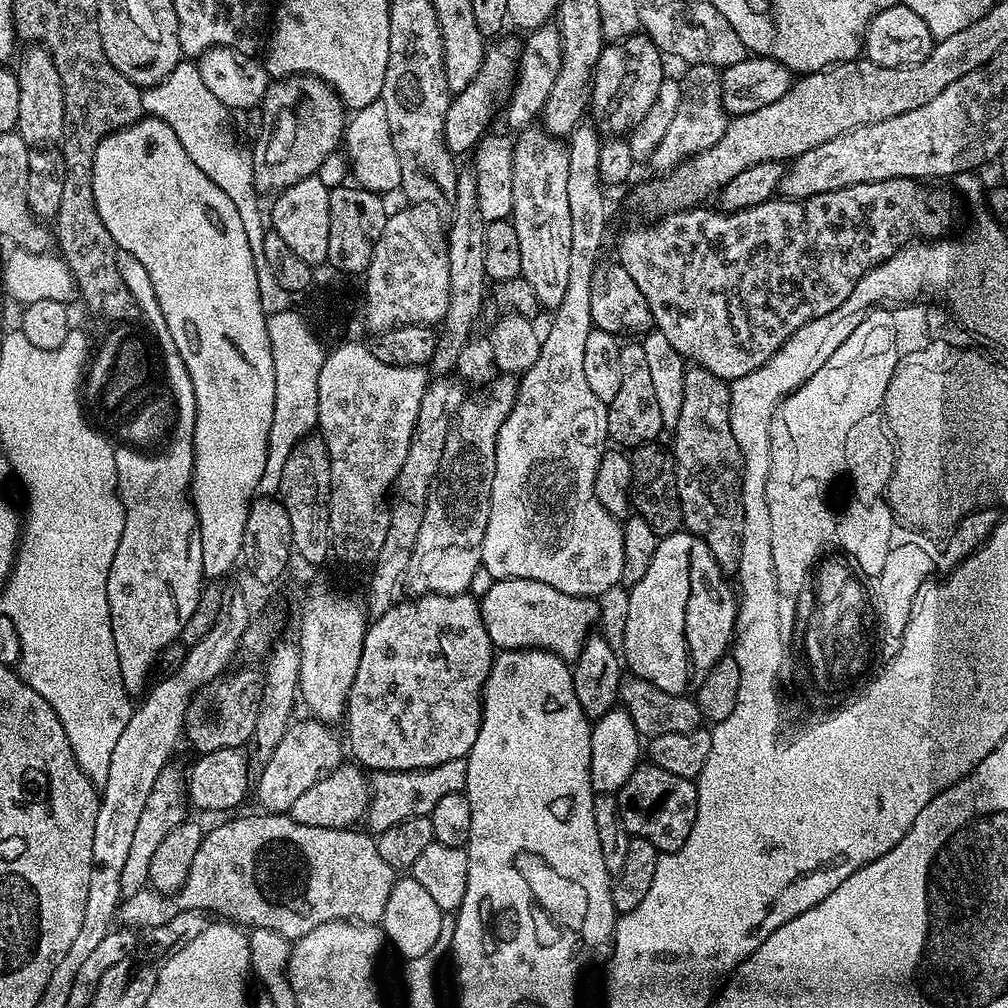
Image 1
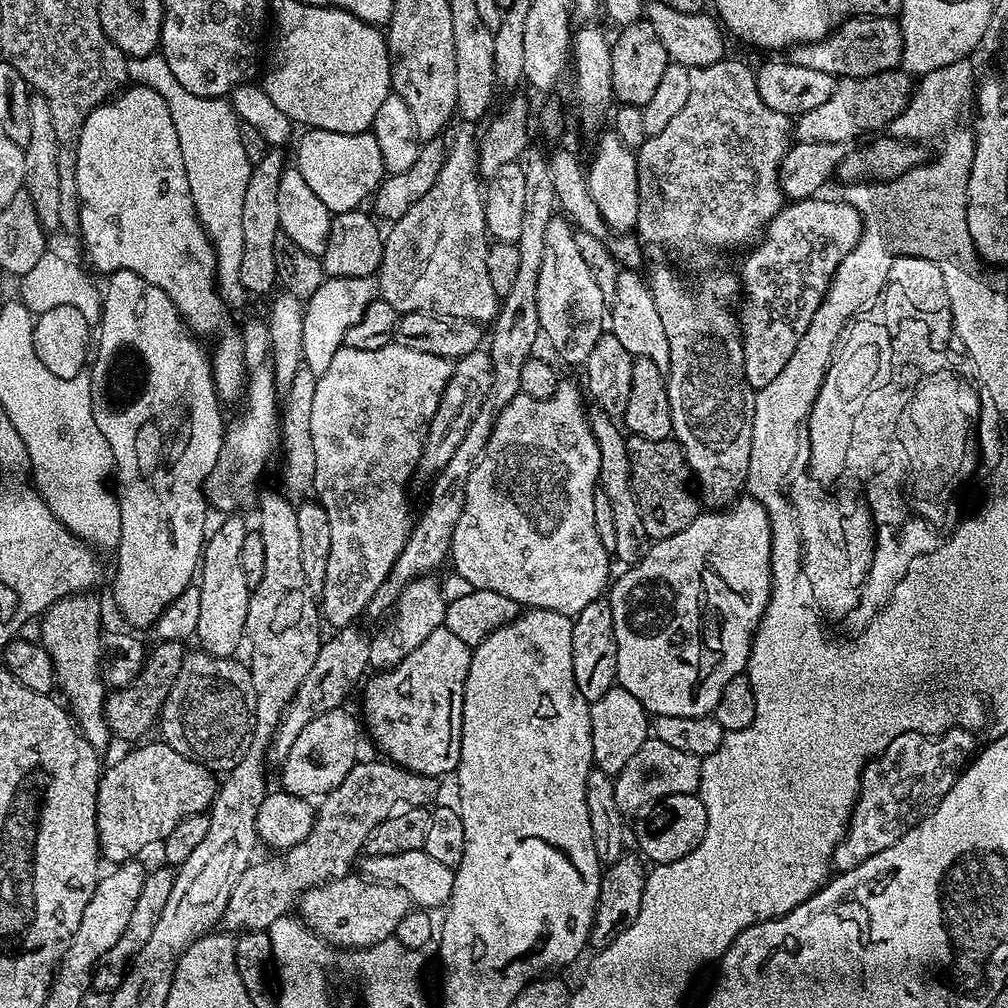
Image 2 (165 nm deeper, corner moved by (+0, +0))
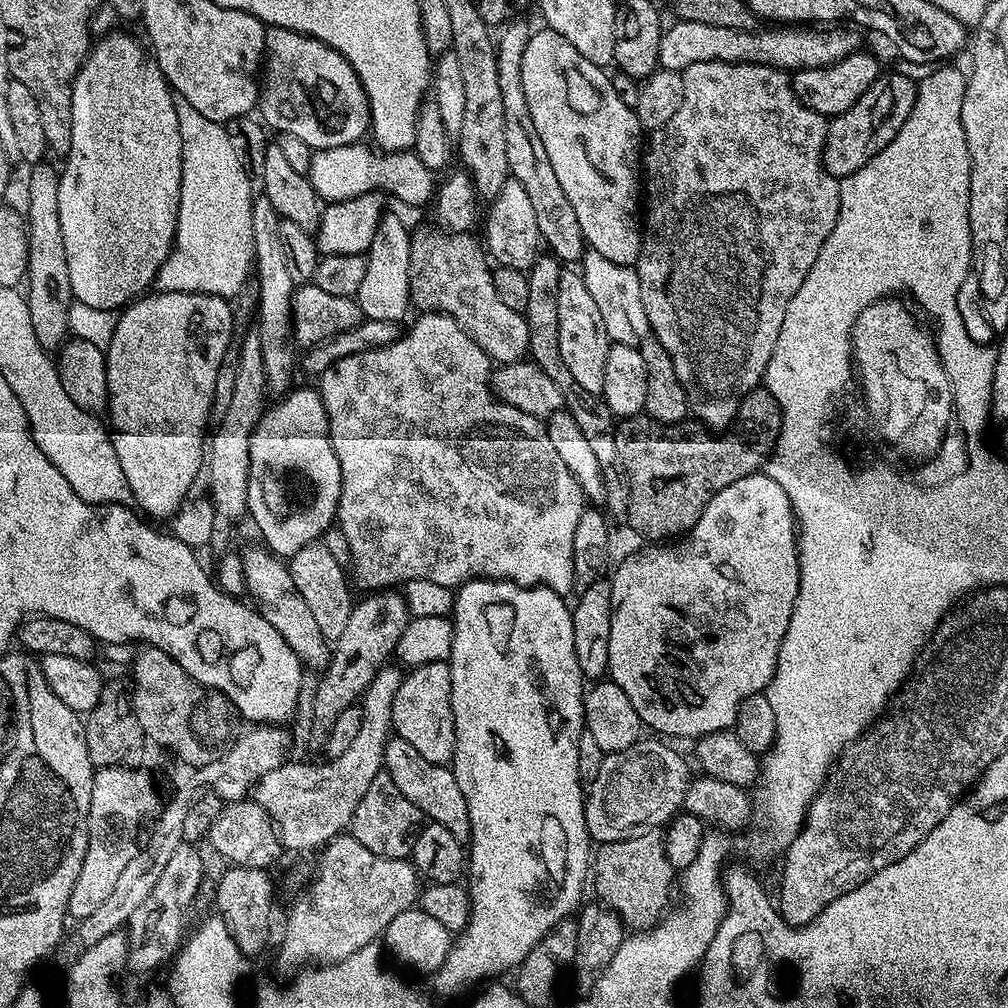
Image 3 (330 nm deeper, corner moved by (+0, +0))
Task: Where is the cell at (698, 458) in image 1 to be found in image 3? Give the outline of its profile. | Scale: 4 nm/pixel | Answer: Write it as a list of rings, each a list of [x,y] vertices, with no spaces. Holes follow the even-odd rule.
[[[704,61],[690,65],[682,72],[684,77],[684,101],[678,106],[678,114],[647,137],[646,151],[642,156],[642,188],[646,193],[646,211],[642,216],[640,259],[634,267],[642,286],[642,306],[646,306],[646,318],[651,335],[666,346],[674,362],[674,374],[686,390],[691,415],[709,430],[731,429],[740,403],[748,392],[761,387],[764,371],[774,354],[782,322],[790,298],[798,294],[798,286],[810,274],[818,250],[830,238],[834,222],[840,213],[840,180],[831,176],[824,165],[824,147],[829,121],[818,115],[796,97],[791,75],[782,68],[762,64],[735,64],[726,61]]]

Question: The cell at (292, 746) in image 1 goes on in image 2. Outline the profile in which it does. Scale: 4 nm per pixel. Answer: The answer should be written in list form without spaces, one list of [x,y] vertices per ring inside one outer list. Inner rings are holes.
[[[341,706],[326,714],[318,714],[318,718],[314,718],[314,722],[309,722],[302,729],[302,734],[298,734],[294,746],[290,746],[290,754],[286,754],[279,769],[279,787],[283,791],[305,798],[323,798],[327,792],[334,790],[334,786],[338,786],[338,782],[342,782],[342,778],[346,778],[346,774],[350,774],[358,762],[356,743],[360,740],[361,729],[357,717],[355,720],[346,709]]]

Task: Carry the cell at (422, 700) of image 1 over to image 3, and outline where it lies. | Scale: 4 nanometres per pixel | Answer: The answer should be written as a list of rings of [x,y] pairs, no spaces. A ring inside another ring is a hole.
[[[438,660],[413,668],[401,679],[398,694],[394,694],[392,703],[392,726],[395,735],[410,742],[410,746],[414,746],[414,750],[418,750],[426,762],[451,765],[456,749],[456,731],[450,670],[445,661]]]

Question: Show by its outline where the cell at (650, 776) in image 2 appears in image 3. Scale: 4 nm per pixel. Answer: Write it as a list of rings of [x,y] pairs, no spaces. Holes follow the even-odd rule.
[[[641,738],[623,748],[609,751],[601,762],[598,776],[590,781],[584,797],[584,817],[588,835],[597,845],[625,840],[641,830],[663,829],[685,807],[684,799],[690,783],[688,764],[668,745],[671,743],[656,740]]]

